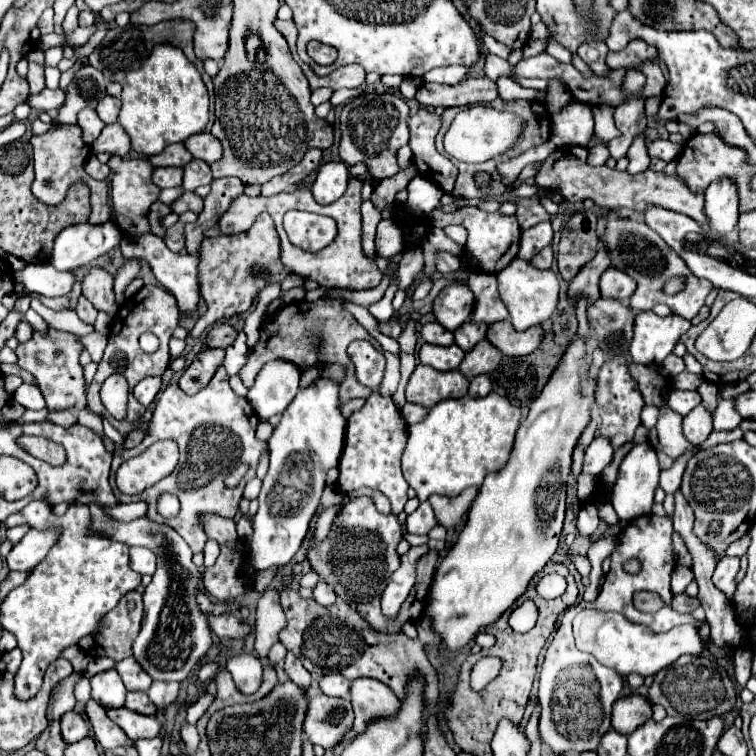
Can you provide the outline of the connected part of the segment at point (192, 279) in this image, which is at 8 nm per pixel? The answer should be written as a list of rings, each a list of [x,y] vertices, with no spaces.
[[[152,231],[148,233],[142,233],[138,235],[136,239],[126,239],[120,243],[120,251],[126,259],[134,259],[134,257],[140,257],[144,259],[152,271],[154,271],[154,277],[162,283],[162,287],[166,287],[178,301],[178,309],[180,309],[180,315],[188,315],[188,313],[194,313],[198,311],[198,305],[200,305],[200,283],[198,283],[198,265],[200,265],[200,255],[198,253],[192,253],[192,255],[178,255],[178,253],[172,253],[164,241],[154,235]]]

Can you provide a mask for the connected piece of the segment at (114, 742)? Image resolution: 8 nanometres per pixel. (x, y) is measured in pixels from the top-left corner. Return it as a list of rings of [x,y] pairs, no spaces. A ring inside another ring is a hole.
[[[92,699],[88,701],[86,715],[90,719],[90,725],[94,729],[96,739],[100,741],[100,745],[104,749],[114,749],[114,747],[120,747],[120,745],[132,745],[132,741],[124,735],[124,731],[108,719],[104,707],[98,705],[96,701],[92,701]]]

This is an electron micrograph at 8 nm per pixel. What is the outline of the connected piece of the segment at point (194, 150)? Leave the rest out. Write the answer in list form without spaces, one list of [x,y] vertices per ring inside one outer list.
[[[202,131],[196,137],[188,137],[188,141],[184,141],[184,147],[196,159],[202,159],[206,163],[214,163],[214,161],[218,161],[222,157],[220,141],[212,133],[208,133],[208,131]]]

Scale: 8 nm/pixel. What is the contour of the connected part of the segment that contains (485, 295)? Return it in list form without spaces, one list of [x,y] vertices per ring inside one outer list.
[[[472,273],[468,277],[468,287],[472,289],[472,293],[476,297],[472,321],[490,325],[490,323],[496,323],[496,321],[504,321],[508,317],[508,309],[498,295],[496,275]]]

